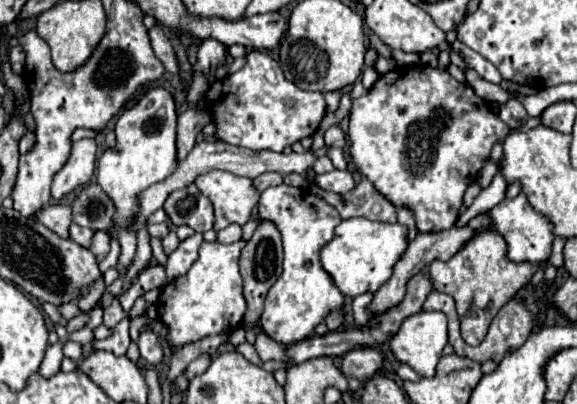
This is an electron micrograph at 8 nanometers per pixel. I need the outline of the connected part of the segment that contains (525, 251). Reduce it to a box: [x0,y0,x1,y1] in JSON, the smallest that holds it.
[469,194,555,264]

